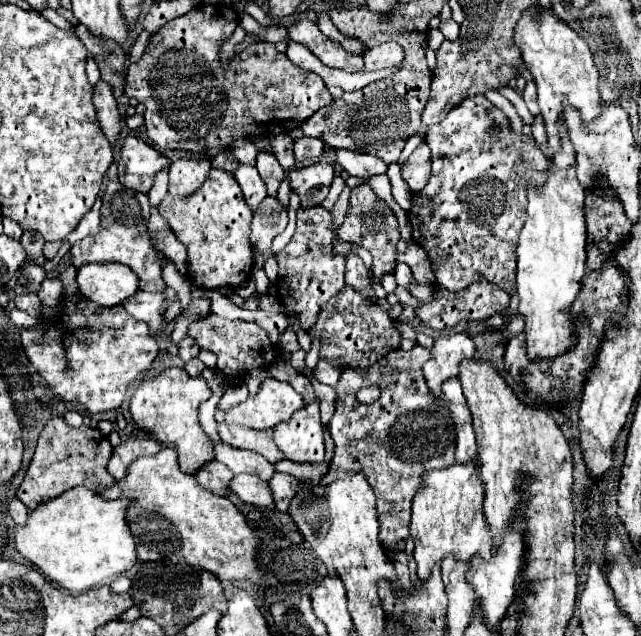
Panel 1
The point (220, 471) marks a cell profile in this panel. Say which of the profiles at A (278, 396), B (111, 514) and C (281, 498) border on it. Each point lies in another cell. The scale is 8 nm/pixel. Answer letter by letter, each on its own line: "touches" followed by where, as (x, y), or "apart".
A: apart
B: apart
C: apart

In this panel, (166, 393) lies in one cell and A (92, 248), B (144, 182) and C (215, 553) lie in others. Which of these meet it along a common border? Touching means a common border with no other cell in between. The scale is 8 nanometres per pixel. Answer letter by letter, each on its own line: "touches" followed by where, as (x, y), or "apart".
A: apart
B: apart
C: touches (177, 459)

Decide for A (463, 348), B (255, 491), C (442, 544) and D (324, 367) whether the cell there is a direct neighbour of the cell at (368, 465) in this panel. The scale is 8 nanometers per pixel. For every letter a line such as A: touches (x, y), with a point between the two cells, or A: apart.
A: touches (424, 375)
B: apart
C: touches (417, 488)
D: touches (339, 377)

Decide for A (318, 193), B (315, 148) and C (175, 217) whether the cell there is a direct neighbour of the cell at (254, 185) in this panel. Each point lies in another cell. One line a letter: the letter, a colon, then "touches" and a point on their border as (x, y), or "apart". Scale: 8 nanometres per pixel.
A: apart
B: apart
C: touches (242, 192)

